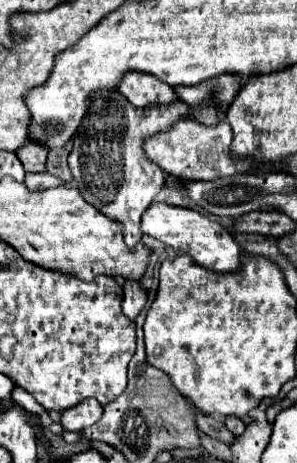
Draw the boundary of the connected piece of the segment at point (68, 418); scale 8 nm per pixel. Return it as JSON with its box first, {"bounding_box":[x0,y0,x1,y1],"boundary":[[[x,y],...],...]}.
{"bounding_box":[62,401,104,431],"boundary":[[[82,401],[72,409],[62,411],[62,427],[66,431],[82,431],[90,425],[94,425],[104,413],[104,407],[98,405],[98,401]]]}

